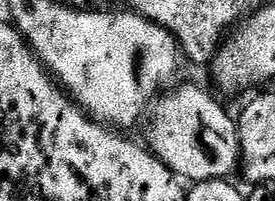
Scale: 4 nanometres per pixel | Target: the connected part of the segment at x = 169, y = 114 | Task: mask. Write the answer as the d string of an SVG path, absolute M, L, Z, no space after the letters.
M181 85L172 89L165 91L170 93L162 92L151 105L153 114L149 117L147 145L153 156L159 158L178 178L189 183L232 178L232 173L236 174L241 164L234 114L229 114L207 90L197 85Z

